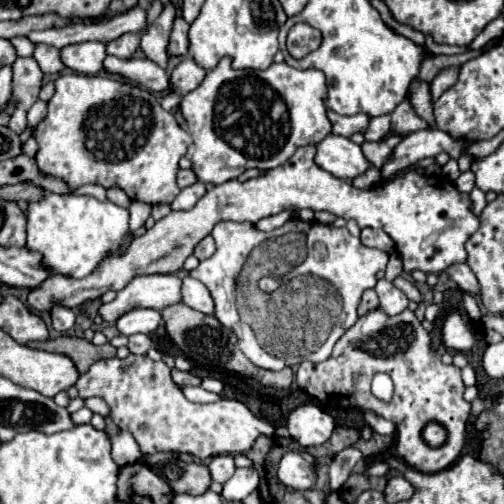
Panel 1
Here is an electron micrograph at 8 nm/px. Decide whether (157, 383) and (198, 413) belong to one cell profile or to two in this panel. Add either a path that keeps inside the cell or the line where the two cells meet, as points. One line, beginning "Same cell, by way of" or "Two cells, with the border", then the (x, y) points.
Same cell, by way of (159, 392)

